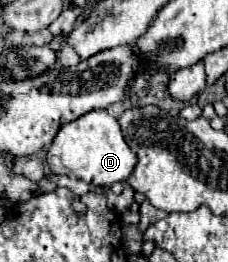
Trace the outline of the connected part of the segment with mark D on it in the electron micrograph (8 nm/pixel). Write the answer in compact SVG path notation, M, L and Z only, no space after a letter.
M106 109L90 111L62 125L46 155L46 165L50 173L68 175L100 187L110 187L114 183L126 181L134 171L136 161L138 161L136 155L130 151L130 147L122 139L122 131L118 127L116 117L112 117Z

